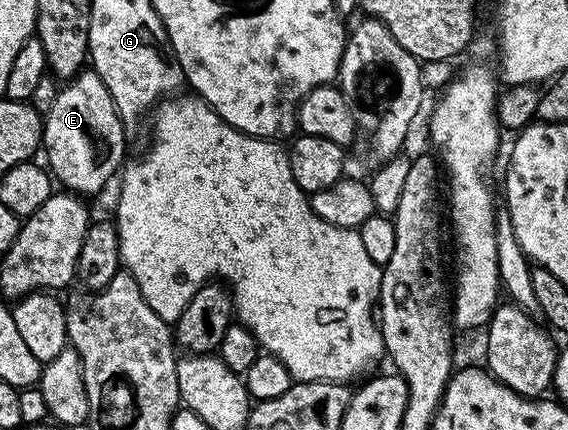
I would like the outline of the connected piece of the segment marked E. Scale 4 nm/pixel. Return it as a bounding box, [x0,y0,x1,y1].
[42,70,126,198]

